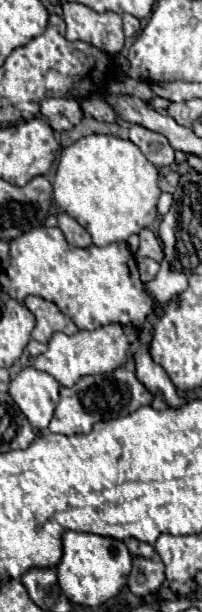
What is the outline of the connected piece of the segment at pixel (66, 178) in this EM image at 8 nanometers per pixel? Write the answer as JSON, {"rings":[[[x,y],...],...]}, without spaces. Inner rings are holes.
{"rings":[[[88,135],[62,149],[54,179],[54,202],[61,211],[78,219],[78,223],[90,233],[92,243],[98,247],[126,241],[130,235],[140,233],[140,229],[150,227],[158,217],[156,203],[160,193],[162,191],[158,187],[158,169],[128,139],[120,139],[114,135]]]}

